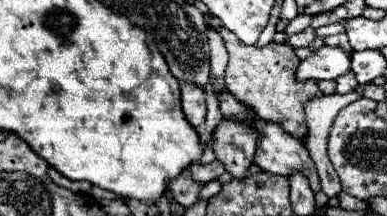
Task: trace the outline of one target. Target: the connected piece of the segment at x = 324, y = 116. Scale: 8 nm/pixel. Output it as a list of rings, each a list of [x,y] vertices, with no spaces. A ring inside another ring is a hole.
[[[365,86],[355,88],[355,92],[349,92],[345,96],[339,94],[321,94],[321,96],[313,96],[307,104],[305,104],[305,116],[307,116],[307,138],[305,138],[305,146],[317,166],[319,178],[321,178],[321,186],[323,192],[331,198],[337,196],[341,192],[341,182],[339,176],[335,174],[335,168],[331,166],[331,160],[327,156],[327,140],[329,140],[329,132],[333,126],[333,120],[337,116],[337,112],[347,106],[353,100],[361,98],[361,90]]]

